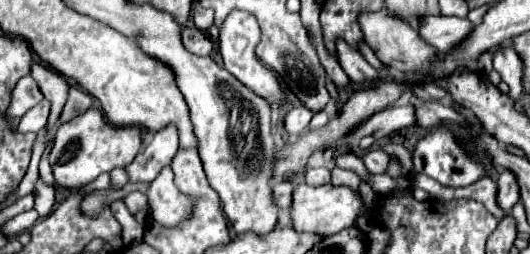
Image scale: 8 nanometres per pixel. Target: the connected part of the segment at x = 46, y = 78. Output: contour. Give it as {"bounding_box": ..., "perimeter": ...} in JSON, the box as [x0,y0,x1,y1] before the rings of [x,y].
{"bounding_box":[31,64,69,140],"perimeter":[[[33,64],[31,76],[37,80],[43,96],[51,102],[51,116],[49,116],[49,124],[47,124],[47,138],[51,140],[51,138],[55,138],[55,130],[57,130],[55,124],[57,124],[61,108],[67,100],[69,84],[61,74],[57,74],[55,70],[49,70],[45,64]]]}

